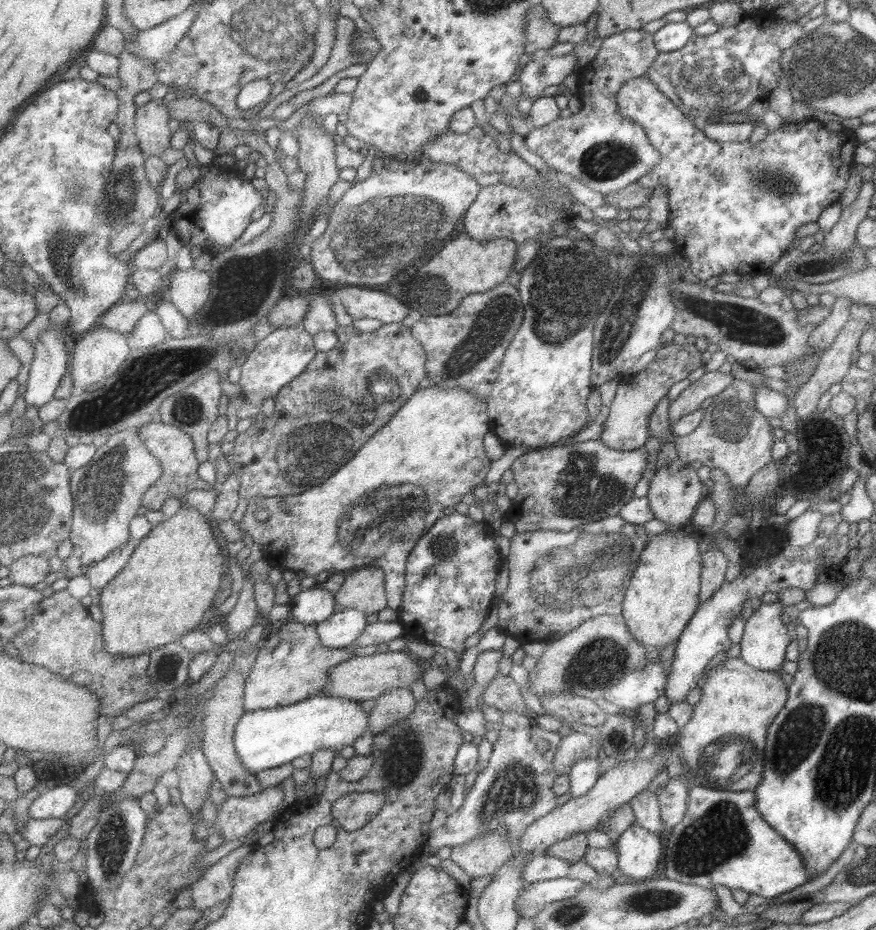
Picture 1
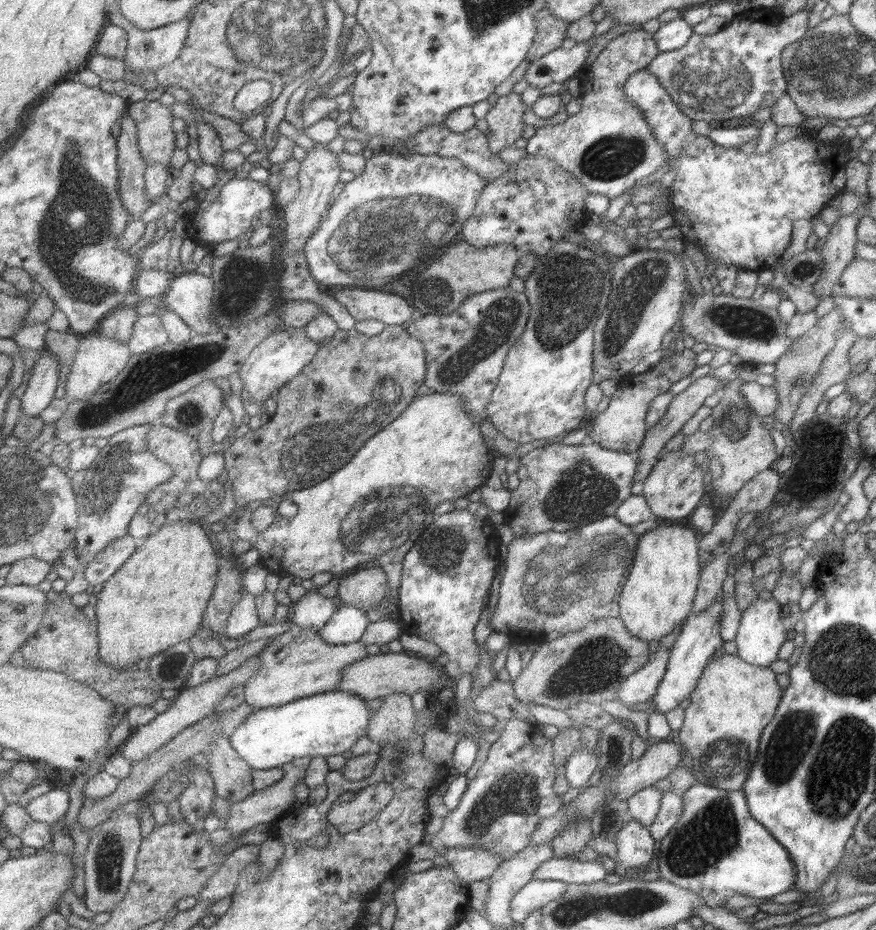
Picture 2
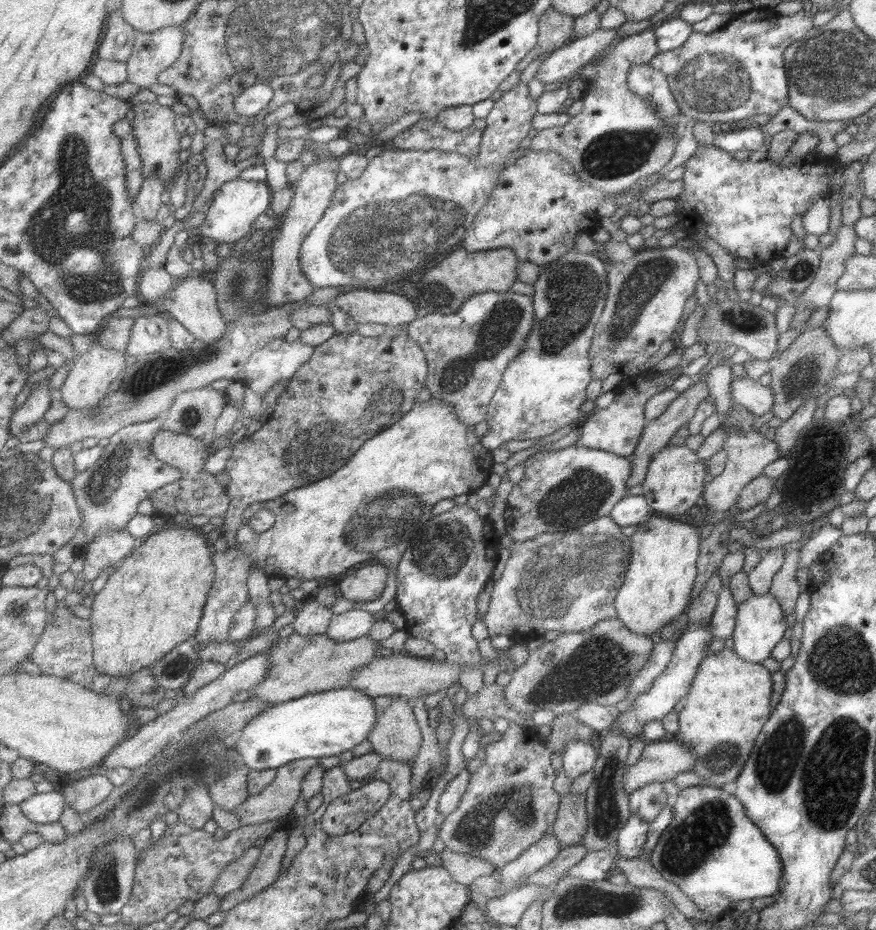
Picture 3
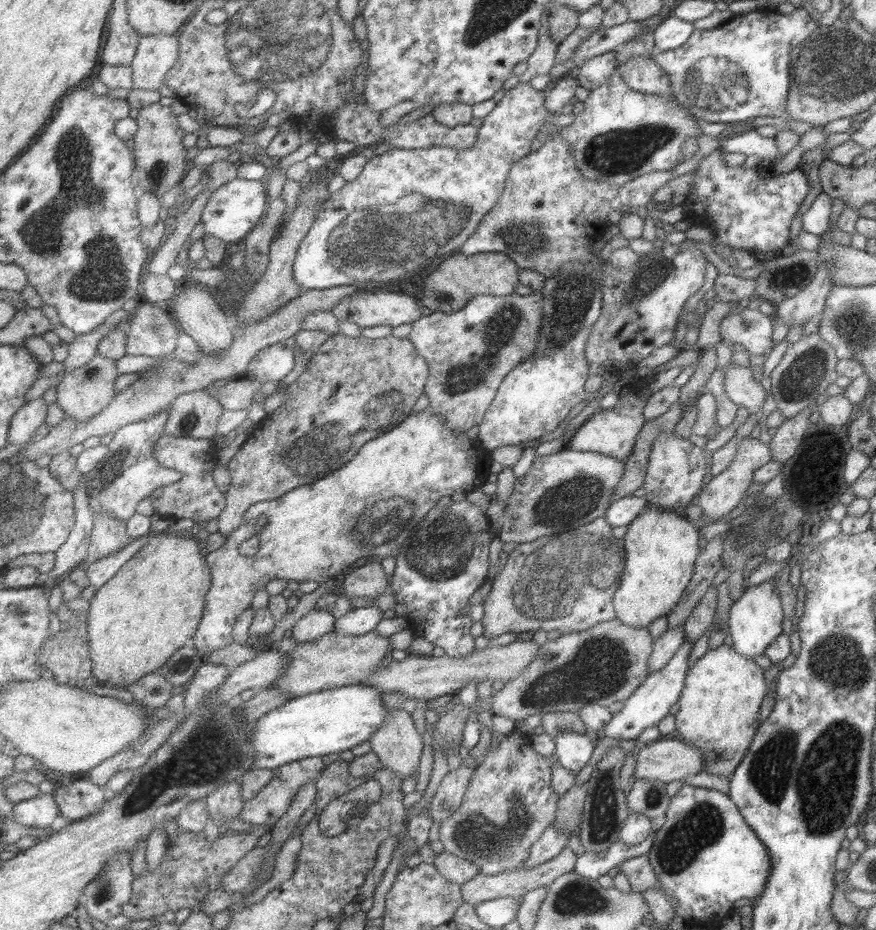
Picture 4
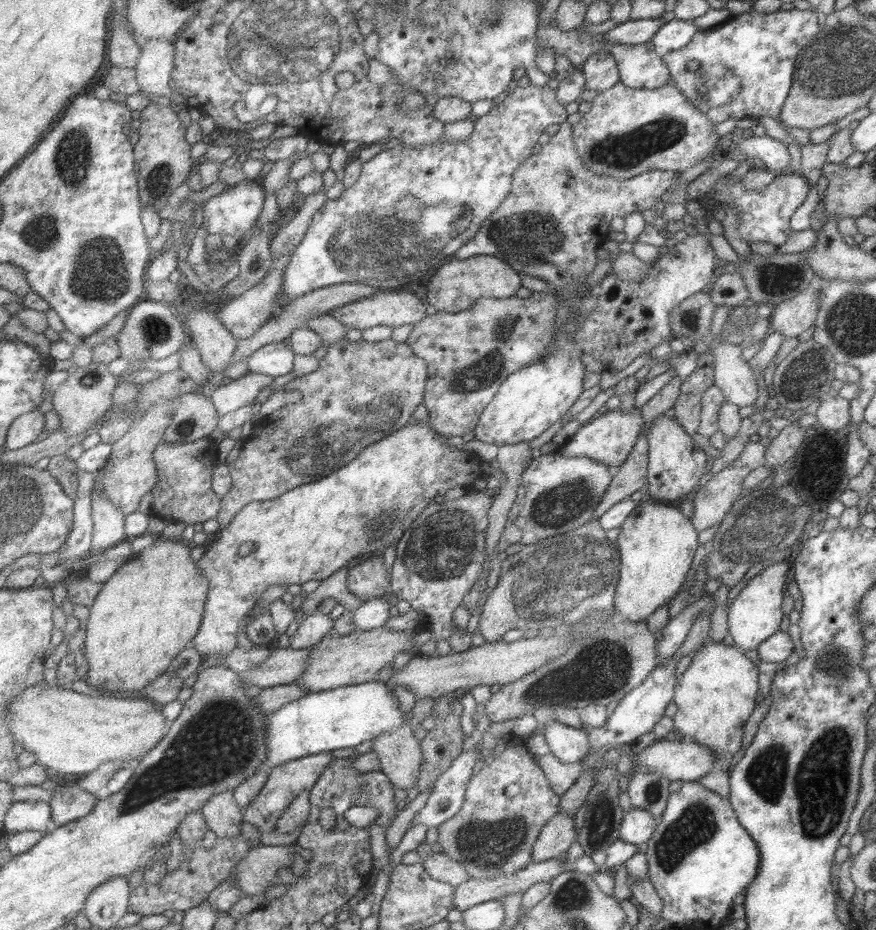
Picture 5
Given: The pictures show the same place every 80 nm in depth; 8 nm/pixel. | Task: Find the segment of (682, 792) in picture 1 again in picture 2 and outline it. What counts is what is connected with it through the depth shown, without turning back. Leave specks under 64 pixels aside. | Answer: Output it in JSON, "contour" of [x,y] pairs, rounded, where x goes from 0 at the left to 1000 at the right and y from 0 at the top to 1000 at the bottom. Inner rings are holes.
{"contour":[[[767,846],[767,849],[756,853],[753,868],[745,881],[745,886],[739,889],[745,904],[753,905],[761,898],[761,895],[767,892],[775,880],[777,870],[777,852]]]}

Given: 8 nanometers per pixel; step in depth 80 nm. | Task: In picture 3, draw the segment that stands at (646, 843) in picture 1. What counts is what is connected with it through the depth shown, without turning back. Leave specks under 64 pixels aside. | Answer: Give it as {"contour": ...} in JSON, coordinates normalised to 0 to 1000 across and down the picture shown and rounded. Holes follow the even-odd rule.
{"contour":[[[726,875],[718,876],[713,887],[705,894],[702,910],[709,922],[721,924],[731,920],[736,908],[741,885]]]}

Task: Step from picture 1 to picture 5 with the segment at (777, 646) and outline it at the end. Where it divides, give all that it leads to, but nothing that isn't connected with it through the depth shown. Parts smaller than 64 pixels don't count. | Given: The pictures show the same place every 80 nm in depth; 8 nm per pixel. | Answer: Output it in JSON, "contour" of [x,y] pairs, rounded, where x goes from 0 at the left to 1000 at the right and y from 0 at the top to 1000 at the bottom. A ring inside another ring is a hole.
{"contour":[[[900,600],[886,605],[879,604],[874,611],[852,626],[837,645],[838,647],[832,651],[829,662],[831,680],[838,690],[837,695],[844,696],[848,701],[860,699],[868,690],[889,676],[889,669],[894,665],[892,648],[902,616],[903,608]]]}

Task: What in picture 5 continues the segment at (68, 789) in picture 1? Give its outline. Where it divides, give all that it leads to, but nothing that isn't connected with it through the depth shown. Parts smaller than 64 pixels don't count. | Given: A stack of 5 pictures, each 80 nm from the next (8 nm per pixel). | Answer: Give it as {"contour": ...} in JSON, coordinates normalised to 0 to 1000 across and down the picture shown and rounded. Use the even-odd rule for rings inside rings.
{"contour":[[[18,861],[7,877],[6,896],[54,895],[61,884],[57,862]]]}

